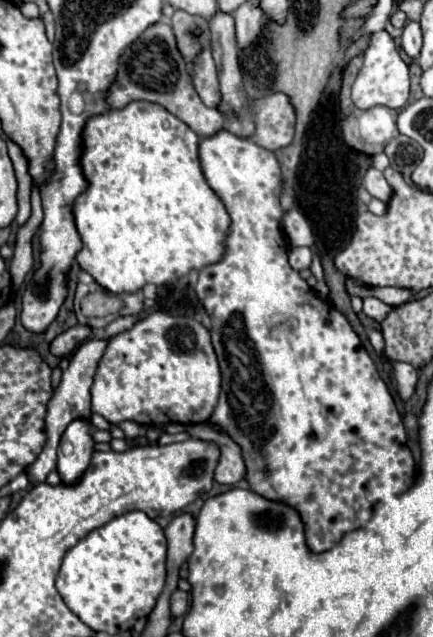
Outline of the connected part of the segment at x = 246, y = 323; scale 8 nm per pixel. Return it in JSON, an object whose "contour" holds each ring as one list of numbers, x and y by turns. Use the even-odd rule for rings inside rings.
{"contour":[[224,129,218,135,206,137,206,139,200,141,200,163,202,163,202,171,204,171,204,177,208,181,208,185,222,199,222,203,226,205,226,211,228,211,228,215,232,219,230,235,226,239,226,253,224,253,222,261,200,269,198,283,194,287,194,291,198,295,198,301,202,303,204,311,212,319,212,329,210,329,212,345,214,345,214,351,218,355,218,363,220,363,220,371,222,371,222,393,220,393,220,401,218,401,210,421,222,425,228,431,228,435,244,449,246,479,250,483,250,489,260,493,262,497,268,497,268,499,274,499,274,501,288,501,288,505,296,507,300,511,304,527,306,527,308,547,312,551,320,553,320,551,330,549,332,545,336,545,336,541,340,541,340,537,348,529,354,529,356,525,364,525,364,521,368,521,368,517,372,515,372,505,382,495,386,495,390,491,404,493,412,485,412,481,416,477,416,465,414,465,410,449,406,447,404,425,402,425,400,413,398,413,398,409,394,405,394,399,388,393,386,383,380,379,374,361,370,359,370,355,362,347,360,337,354,333,354,329,350,327,346,317,340,311,336,311,332,305,324,303,324,299,320,299,312,291,312,287,298,275,298,271,294,271,288,265,288,255,286,255,288,253,288,241,284,239,284,235,280,231,282,177,280,177,280,165,278,165,278,159,274,157,274,153,260,147,260,145,256,145,250,139,236,137,234,133,228,133],[290,317,296,319,296,327,286,325,286,319,290,319]]}

